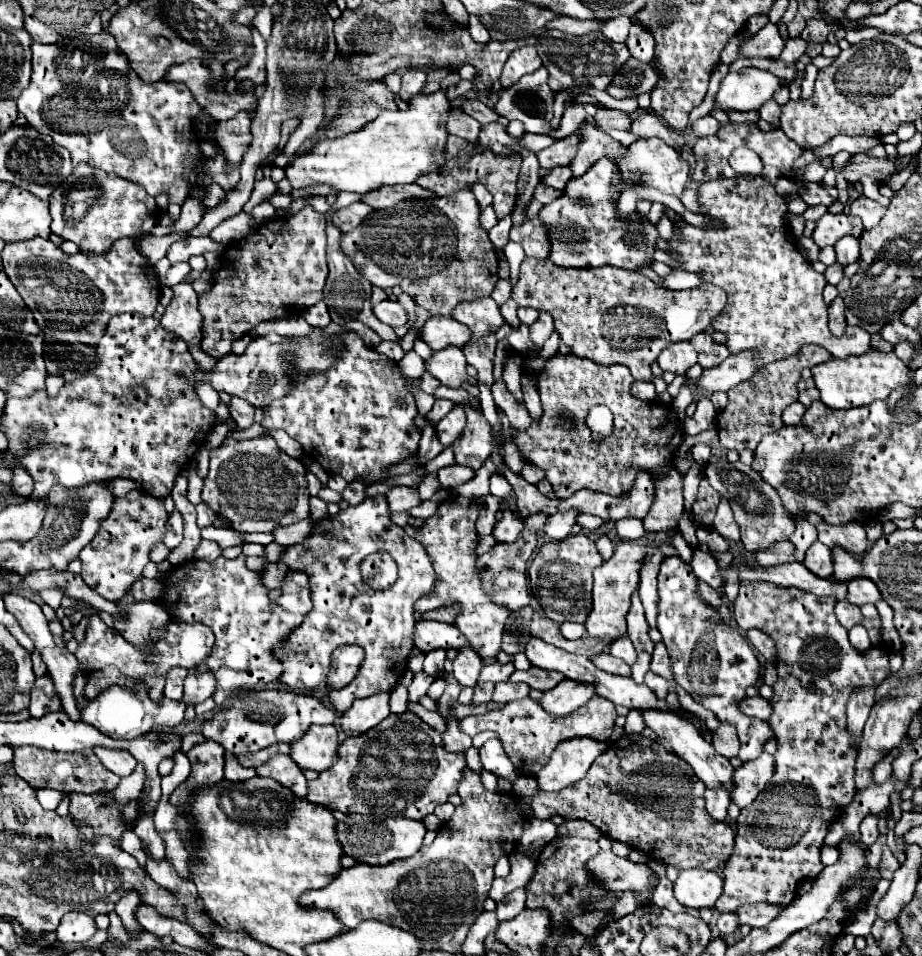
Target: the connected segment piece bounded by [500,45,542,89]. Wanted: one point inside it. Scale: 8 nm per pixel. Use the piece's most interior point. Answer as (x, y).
(524, 60)

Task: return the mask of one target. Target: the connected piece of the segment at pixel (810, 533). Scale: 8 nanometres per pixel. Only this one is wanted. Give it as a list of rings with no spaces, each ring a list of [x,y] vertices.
[[[798,521],[794,537],[790,537],[790,543],[794,545],[794,557],[798,557],[798,563],[804,561],[804,553],[806,549],[812,545],[812,541],[816,539],[816,527],[810,525],[808,521]]]

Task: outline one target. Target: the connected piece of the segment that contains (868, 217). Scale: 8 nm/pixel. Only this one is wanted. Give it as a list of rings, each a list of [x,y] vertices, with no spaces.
[[[860,195],[852,205],[850,205],[850,213],[860,217],[862,223],[866,225],[866,229],[872,229],[874,225],[878,225],[878,221],[884,217],[886,207],[882,207],[878,201],[872,201],[864,195]]]

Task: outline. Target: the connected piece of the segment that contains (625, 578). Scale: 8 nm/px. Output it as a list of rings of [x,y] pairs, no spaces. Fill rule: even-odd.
[[[622,541],[616,545],[614,555],[604,561],[598,569],[594,569],[594,591],[592,591],[592,613],[586,619],[586,629],[594,637],[624,637],[626,635],[626,613],[630,609],[630,597],[638,589],[640,577],[638,571],[642,567],[642,557],[646,557],[646,549],[638,543]]]

